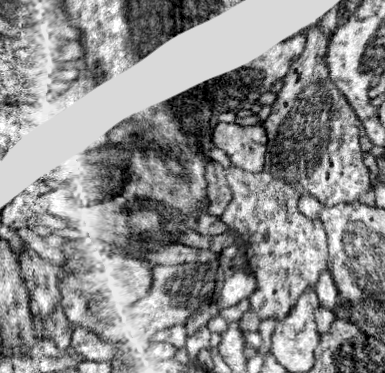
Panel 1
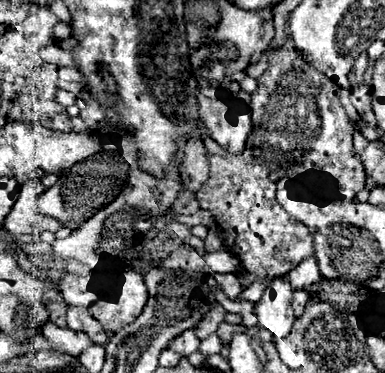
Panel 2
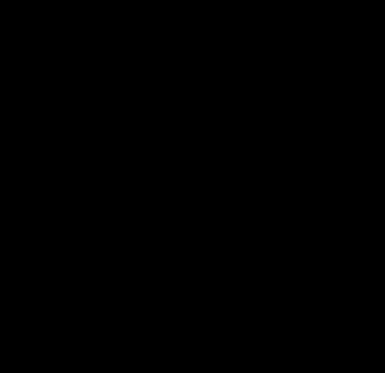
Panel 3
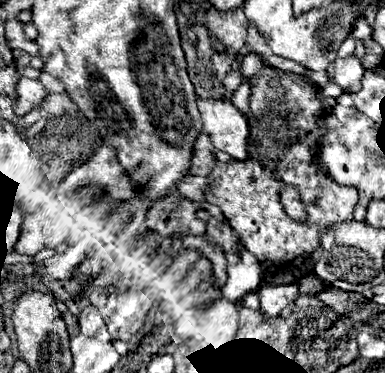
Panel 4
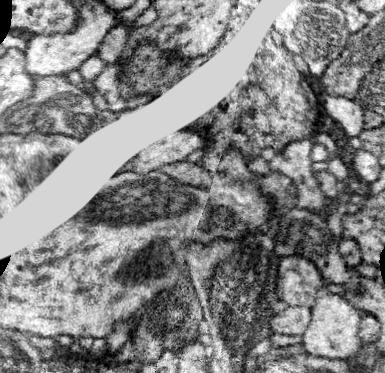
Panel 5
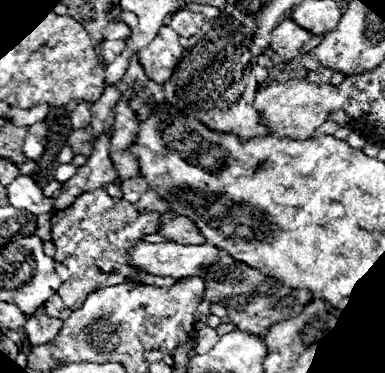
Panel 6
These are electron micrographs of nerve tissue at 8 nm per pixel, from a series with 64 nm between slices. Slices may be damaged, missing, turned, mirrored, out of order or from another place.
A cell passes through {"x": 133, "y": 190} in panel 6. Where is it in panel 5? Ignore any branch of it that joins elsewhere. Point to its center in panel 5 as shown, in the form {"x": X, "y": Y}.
{"x": 259, "y": 166}

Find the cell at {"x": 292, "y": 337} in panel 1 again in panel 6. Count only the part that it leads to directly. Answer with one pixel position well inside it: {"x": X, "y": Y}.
{"x": 23, "y": 193}

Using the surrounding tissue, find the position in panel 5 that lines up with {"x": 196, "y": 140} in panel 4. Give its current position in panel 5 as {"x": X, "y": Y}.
{"x": 170, "y": 181}

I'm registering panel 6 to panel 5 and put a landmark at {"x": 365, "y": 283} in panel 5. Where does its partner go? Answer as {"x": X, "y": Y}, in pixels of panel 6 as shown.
{"x": 108, "y": 19}

